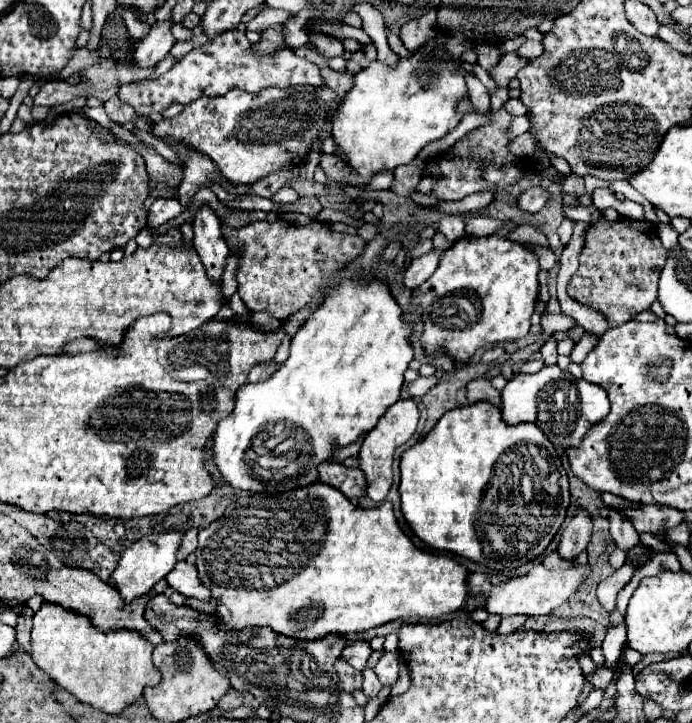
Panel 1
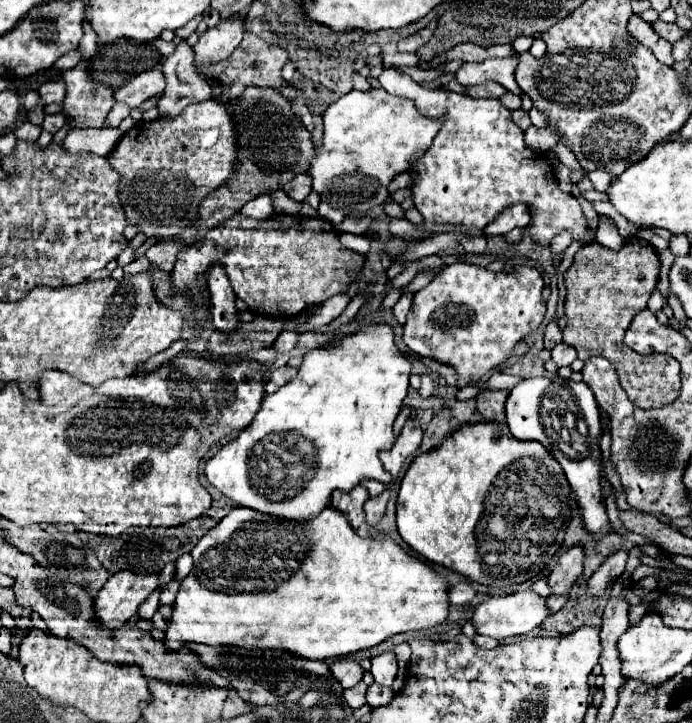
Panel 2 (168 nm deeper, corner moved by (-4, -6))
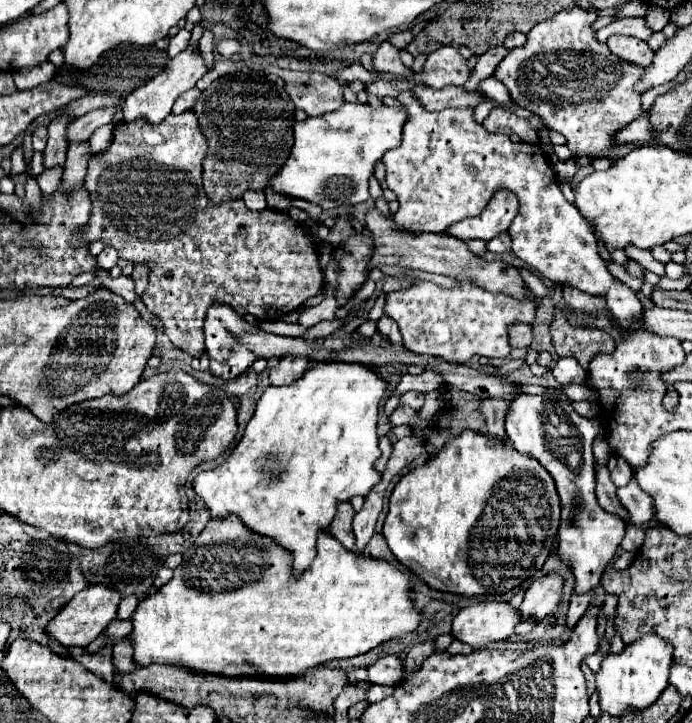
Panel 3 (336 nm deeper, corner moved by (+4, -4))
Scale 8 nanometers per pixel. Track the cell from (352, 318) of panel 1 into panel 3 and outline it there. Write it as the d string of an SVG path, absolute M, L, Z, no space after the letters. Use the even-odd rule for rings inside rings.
M319 363L315 369L305 371L305 375L301 379L297 379L295 383L291 383L287 387L267 387L263 397L257 403L255 415L251 417L251 421L245 427L243 439L233 449L233 453L227 457L227 461L221 467L213 469L213 471L199 473L193 481L193 491L197 493L197 497L203 499L207 511L211 513L211 519L225 519L229 515L237 515L247 529L257 531L257 535L265 535L265 537L271 537L273 541L279 541L279 547L287 549L293 555L293 563L291 563L293 577L299 577L311 565L311 561L315 559L315 555L317 555L317 551L315 551L317 535L331 525L331 521L335 517L335 511L337 511L337 503L351 501L355 495L365 497L371 491L371 487L377 485L379 479L381 479L381 475L373 469L373 463L381 455L381 451L377 447L379 437L377 437L375 427L377 427L379 403L385 399L385 393L387 393L385 387L387 387L387 383L375 371L371 371L371 369L367 369L365 365L359 365L359 363Z

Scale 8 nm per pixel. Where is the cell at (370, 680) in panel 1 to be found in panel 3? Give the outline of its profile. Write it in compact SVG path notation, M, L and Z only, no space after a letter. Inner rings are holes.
M371 685L371 689L367 691L367 701L375 703L375 701L381 701L385 697L389 697L393 693L393 687L379 687L379 685Z

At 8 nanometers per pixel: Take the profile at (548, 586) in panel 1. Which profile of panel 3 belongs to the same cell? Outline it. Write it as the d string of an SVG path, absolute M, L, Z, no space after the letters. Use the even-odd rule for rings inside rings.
M471 603L453 619L451 635L473 649L483 649L487 643L505 641L517 623L517 609L509 603Z

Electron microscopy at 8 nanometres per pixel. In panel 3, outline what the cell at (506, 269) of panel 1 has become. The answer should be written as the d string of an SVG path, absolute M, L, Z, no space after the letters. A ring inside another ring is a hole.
M469 281L459 287L443 289L435 283L417 283L407 289L391 291L385 297L384 314L397 321L405 349L413 353L441 357L451 363L465 363L473 355L507 357L511 347L507 341L507 327L515 321L533 323L537 305L529 299L515 299L503 293L489 293Z

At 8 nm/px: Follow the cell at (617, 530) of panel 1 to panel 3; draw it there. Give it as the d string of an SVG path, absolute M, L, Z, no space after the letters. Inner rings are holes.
M585 593L585 595L571 595L571 603L569 603L569 611L567 611L567 627L575 627L577 621L581 619L581 615L587 611L587 607L591 605L591 599L593 599L595 593Z

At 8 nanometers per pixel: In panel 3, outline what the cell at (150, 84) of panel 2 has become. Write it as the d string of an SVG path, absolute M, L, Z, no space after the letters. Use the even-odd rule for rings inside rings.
M115 105L115 107L103 107L103 109L97 109L97 111L91 111L91 113L83 115L83 117L77 117L75 123L71 123L71 131L67 131L69 145L71 143L87 141L93 135L95 129L99 129L101 125L111 123L117 109L119 109L119 105Z

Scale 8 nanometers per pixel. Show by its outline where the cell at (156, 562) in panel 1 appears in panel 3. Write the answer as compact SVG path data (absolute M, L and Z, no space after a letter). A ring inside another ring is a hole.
M91 585L77 593L45 627L45 633L55 639L63 647L81 647L85 649L91 641L97 639L97 635L115 619L117 605L121 601L119 591L103 587L103 585Z

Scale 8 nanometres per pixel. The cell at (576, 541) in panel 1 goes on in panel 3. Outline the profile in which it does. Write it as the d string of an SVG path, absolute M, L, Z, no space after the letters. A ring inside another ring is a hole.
M555 573L533 581L533 585L525 591L523 603L517 609L521 621L529 619L539 623L547 615L551 615L559 605L561 589L563 589L563 579Z

